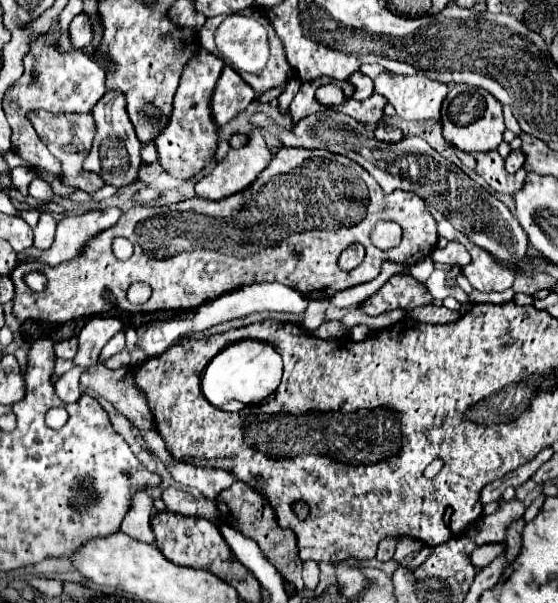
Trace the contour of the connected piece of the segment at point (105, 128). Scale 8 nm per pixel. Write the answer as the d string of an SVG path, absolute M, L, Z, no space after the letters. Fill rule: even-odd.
M108 91L94 107L94 121L96 121L96 137L90 149L90 155L84 161L84 169L98 173L104 177L106 185L112 185L116 189L132 185L138 181L138 169L140 169L140 141L134 133L134 127L126 115L126 99L118 91Z

